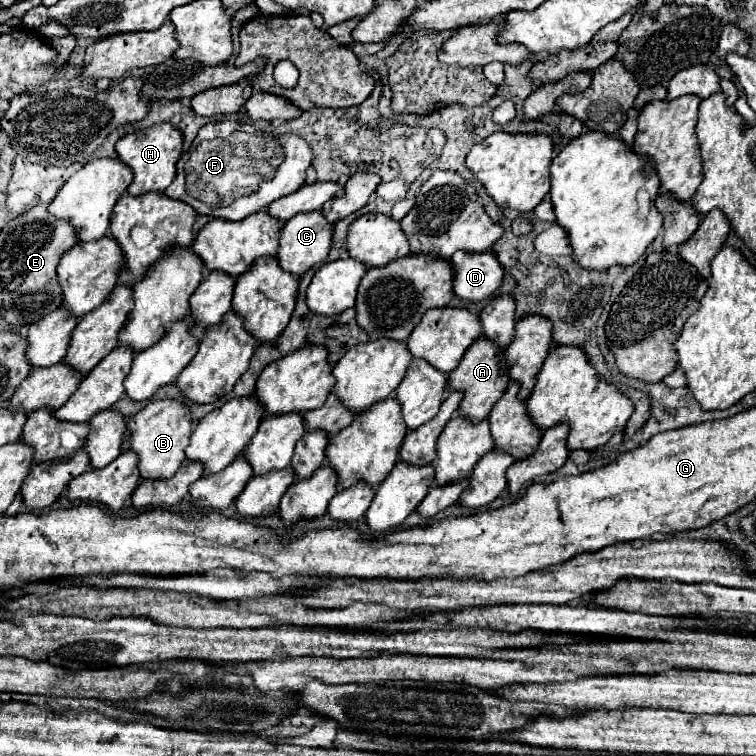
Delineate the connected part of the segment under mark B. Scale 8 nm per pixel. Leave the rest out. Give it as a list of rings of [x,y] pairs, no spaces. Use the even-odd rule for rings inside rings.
[[[151,400],[141,412],[129,418],[129,444],[127,448],[139,456],[141,478],[169,478],[185,460],[185,448],[193,432],[193,420],[189,408],[179,400]]]

